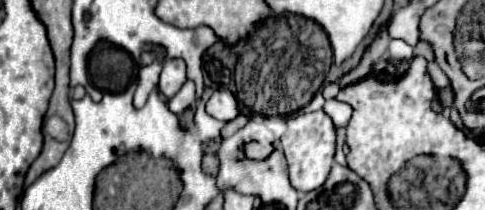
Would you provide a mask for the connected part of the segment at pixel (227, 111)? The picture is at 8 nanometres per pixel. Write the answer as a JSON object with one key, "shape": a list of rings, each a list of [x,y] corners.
{"shape":[[[217,90],[213,92],[213,96],[207,100],[205,104],[205,112],[217,120],[223,120],[223,122],[229,122],[233,120],[239,110],[237,110],[237,100],[235,96],[229,92],[229,90]]]}

